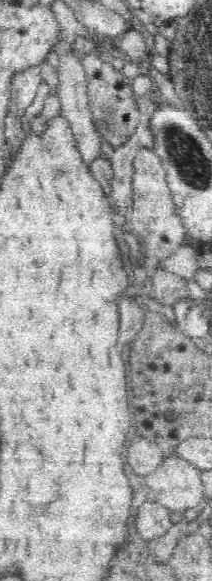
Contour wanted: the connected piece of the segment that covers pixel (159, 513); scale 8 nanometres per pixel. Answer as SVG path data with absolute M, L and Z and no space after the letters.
M148 499L137 509L135 529L143 541L155 540L171 529L169 509Z

